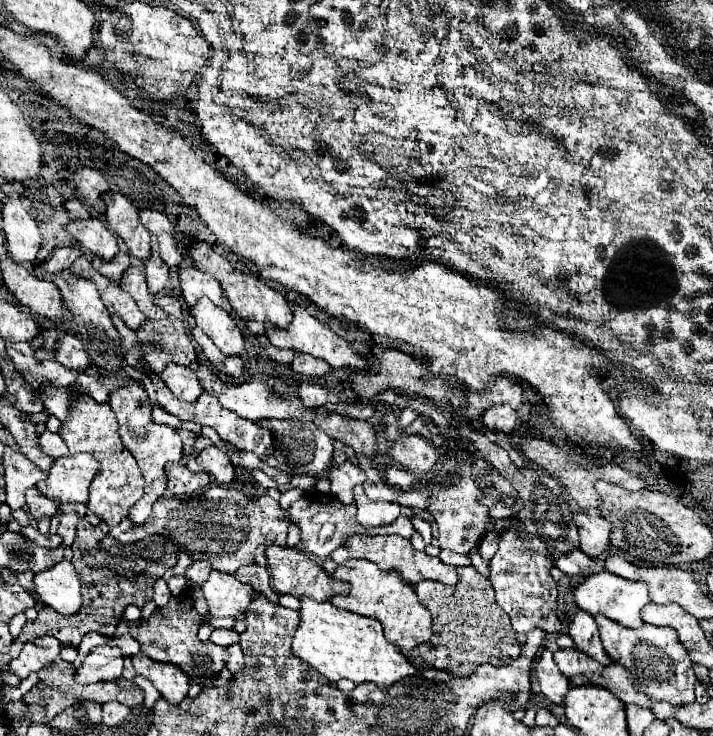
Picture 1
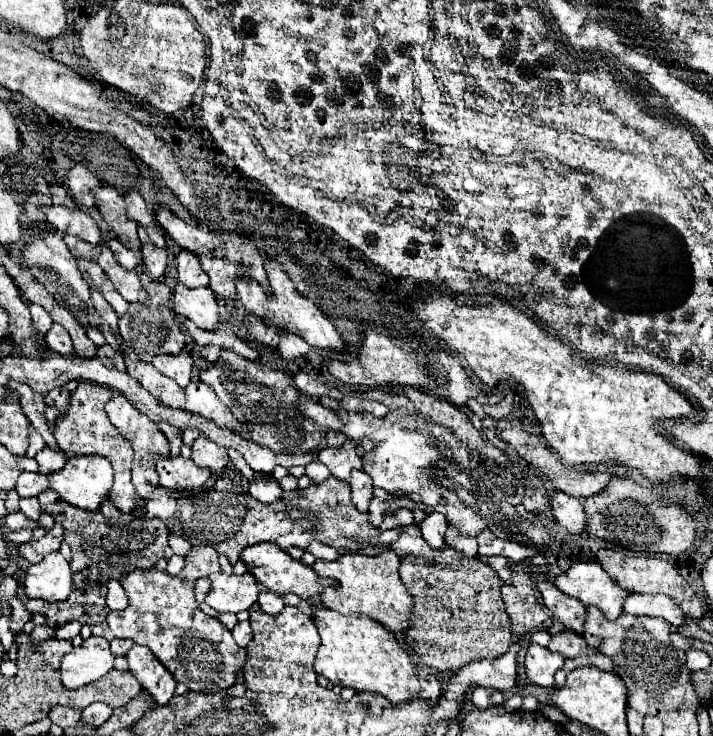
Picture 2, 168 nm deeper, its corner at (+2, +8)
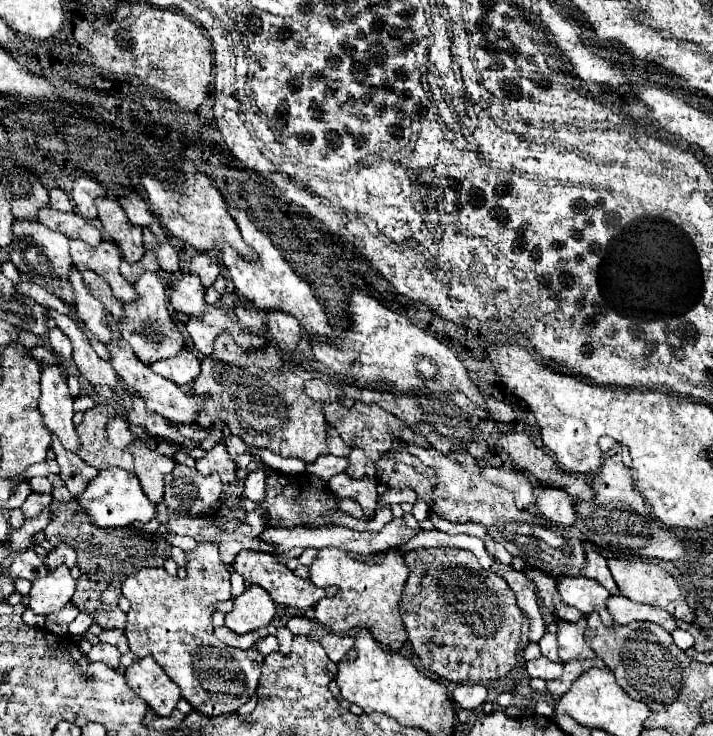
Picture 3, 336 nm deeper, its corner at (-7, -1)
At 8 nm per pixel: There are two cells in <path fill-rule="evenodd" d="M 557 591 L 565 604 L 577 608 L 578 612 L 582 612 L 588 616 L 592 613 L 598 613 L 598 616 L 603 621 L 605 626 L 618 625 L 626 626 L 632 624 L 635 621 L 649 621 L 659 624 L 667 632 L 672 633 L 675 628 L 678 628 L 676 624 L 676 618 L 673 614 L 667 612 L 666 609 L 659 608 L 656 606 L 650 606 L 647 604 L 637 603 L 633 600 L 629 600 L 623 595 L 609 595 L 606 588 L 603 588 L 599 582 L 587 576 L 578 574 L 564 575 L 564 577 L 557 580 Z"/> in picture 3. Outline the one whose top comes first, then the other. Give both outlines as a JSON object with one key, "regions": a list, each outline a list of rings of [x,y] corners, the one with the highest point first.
{"regions":[[[[570,574],[559,578],[556,583],[557,591],[565,604],[577,608],[578,612],[586,616],[598,613],[605,626],[614,625],[606,607],[609,592],[599,582],[587,576]]],[[[610,595],[606,607],[614,625],[626,626],[635,621],[649,621],[659,624],[669,633],[678,628],[676,618],[666,609],[637,603],[623,595]]]]}

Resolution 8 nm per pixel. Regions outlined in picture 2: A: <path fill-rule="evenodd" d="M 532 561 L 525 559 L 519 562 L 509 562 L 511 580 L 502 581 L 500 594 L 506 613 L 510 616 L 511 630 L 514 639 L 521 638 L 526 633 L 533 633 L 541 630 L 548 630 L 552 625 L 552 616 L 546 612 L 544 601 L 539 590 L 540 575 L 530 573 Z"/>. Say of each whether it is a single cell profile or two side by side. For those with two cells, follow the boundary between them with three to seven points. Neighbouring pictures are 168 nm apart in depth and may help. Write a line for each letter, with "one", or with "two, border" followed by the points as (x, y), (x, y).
A: one

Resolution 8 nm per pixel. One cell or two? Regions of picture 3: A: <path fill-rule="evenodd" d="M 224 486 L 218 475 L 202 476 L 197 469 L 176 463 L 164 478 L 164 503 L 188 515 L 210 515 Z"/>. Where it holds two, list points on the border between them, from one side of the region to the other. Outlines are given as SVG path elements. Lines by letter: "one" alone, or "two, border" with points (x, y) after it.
A: one

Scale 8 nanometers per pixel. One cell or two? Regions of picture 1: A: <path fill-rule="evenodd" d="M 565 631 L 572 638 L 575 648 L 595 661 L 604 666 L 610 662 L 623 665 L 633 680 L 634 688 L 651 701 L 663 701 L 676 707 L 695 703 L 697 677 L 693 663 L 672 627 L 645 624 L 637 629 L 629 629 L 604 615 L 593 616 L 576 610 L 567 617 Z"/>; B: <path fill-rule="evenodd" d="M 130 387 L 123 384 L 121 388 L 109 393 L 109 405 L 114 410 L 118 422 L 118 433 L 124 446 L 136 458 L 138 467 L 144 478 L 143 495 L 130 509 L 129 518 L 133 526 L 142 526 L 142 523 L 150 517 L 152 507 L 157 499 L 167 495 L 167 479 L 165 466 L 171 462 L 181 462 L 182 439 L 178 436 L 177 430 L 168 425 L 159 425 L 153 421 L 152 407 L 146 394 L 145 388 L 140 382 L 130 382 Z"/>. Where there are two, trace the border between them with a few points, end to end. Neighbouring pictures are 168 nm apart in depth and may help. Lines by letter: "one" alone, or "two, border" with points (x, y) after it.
A: two, border (594, 616), (593, 619), (596, 623), (599, 641), (605, 654), (611, 661)
B: one

